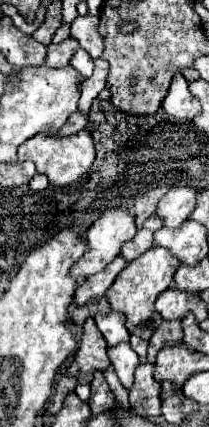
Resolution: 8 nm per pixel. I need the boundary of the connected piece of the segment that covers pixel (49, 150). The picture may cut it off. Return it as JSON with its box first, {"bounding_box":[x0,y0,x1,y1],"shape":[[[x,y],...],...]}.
{"bounding_box":[17,130,96,188],"shape":[[[82,130],[82,132],[66,136],[66,138],[36,134],[34,138],[26,140],[20,148],[17,148],[17,158],[20,162],[32,160],[36,164],[36,170],[40,174],[46,174],[52,186],[62,188],[62,186],[68,186],[68,184],[76,182],[82,174],[86,174],[92,168],[92,162],[96,158],[96,154],[94,154],[94,142],[92,142],[90,132]]]}

